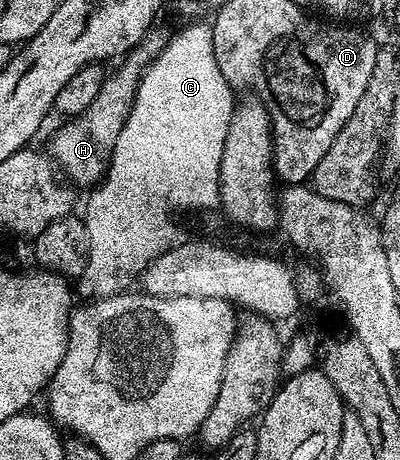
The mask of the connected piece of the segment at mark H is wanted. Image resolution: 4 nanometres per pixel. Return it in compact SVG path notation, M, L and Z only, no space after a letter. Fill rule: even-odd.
M159 27L149 29L144 38L117 64L121 65L113 73L109 72L105 76L94 103L90 103L90 107L86 107L86 111L80 116L65 120L64 126L53 135L51 160L73 186L92 187L105 176L112 148L116 146L118 135L128 118L128 113L132 110L133 102L136 101L136 92L140 86L140 79L144 76L144 70L168 46L169 40L169 34L164 34Z

